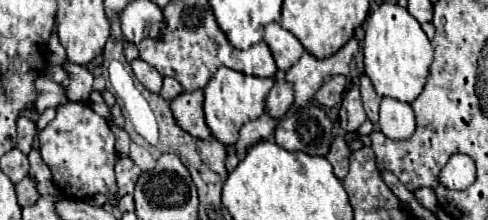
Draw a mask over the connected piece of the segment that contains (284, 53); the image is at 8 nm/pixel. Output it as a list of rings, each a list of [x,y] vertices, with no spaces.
[[[269,23],[265,27],[263,41],[269,45],[279,71],[289,71],[305,53],[301,41],[279,23]]]

